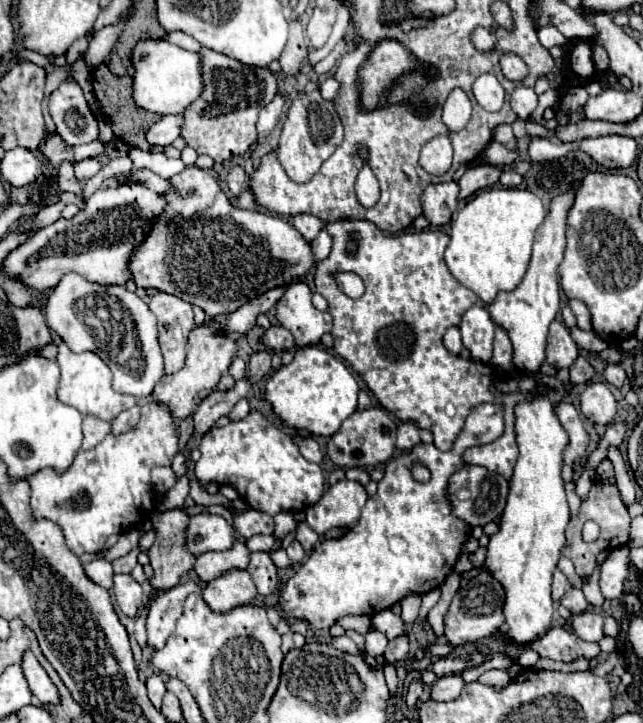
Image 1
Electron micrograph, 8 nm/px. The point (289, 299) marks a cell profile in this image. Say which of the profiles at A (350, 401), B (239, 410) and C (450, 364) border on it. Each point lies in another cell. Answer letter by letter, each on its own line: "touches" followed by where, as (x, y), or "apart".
A: touches (307, 345)
B: apart
C: touches (332, 320)

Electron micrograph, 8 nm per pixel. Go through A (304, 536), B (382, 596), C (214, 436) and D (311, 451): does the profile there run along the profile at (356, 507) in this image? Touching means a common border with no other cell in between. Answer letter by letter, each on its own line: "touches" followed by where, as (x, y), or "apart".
A: touches (311, 528)
B: touches (359, 516)
C: touches (319, 500)
D: apart

